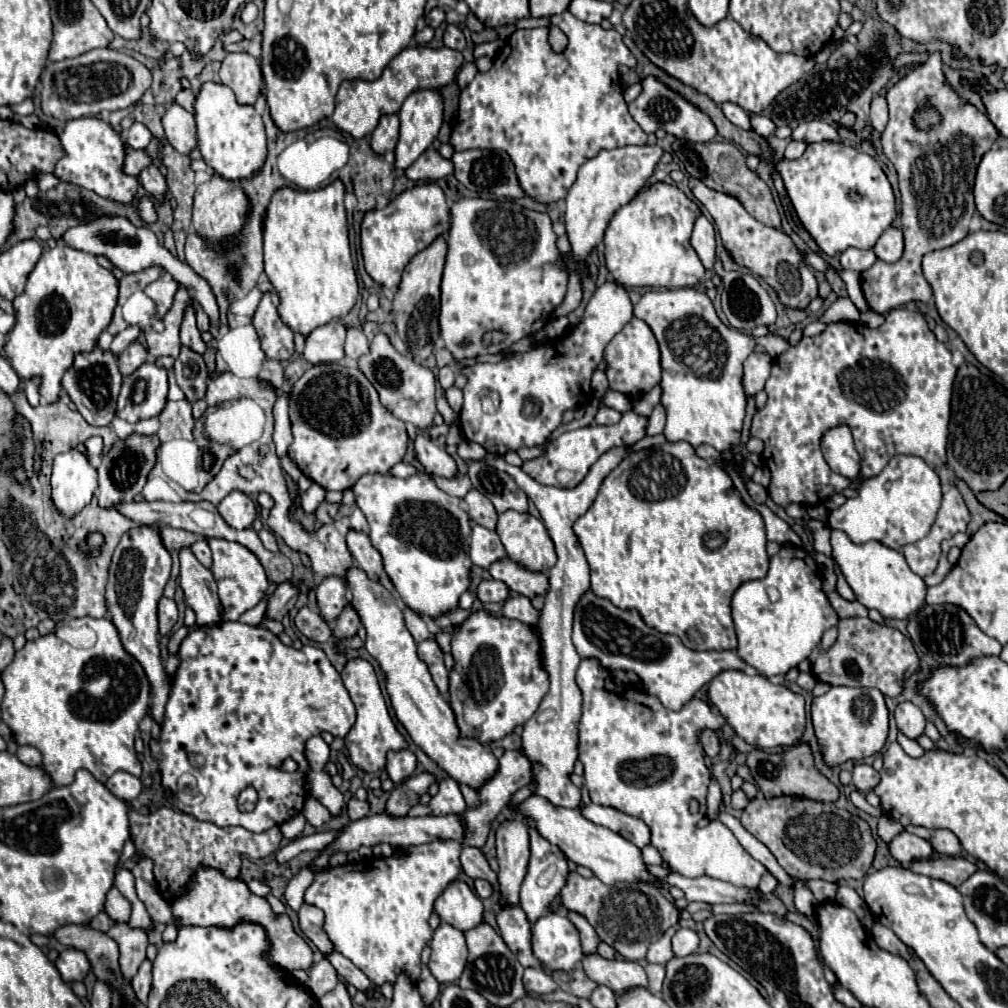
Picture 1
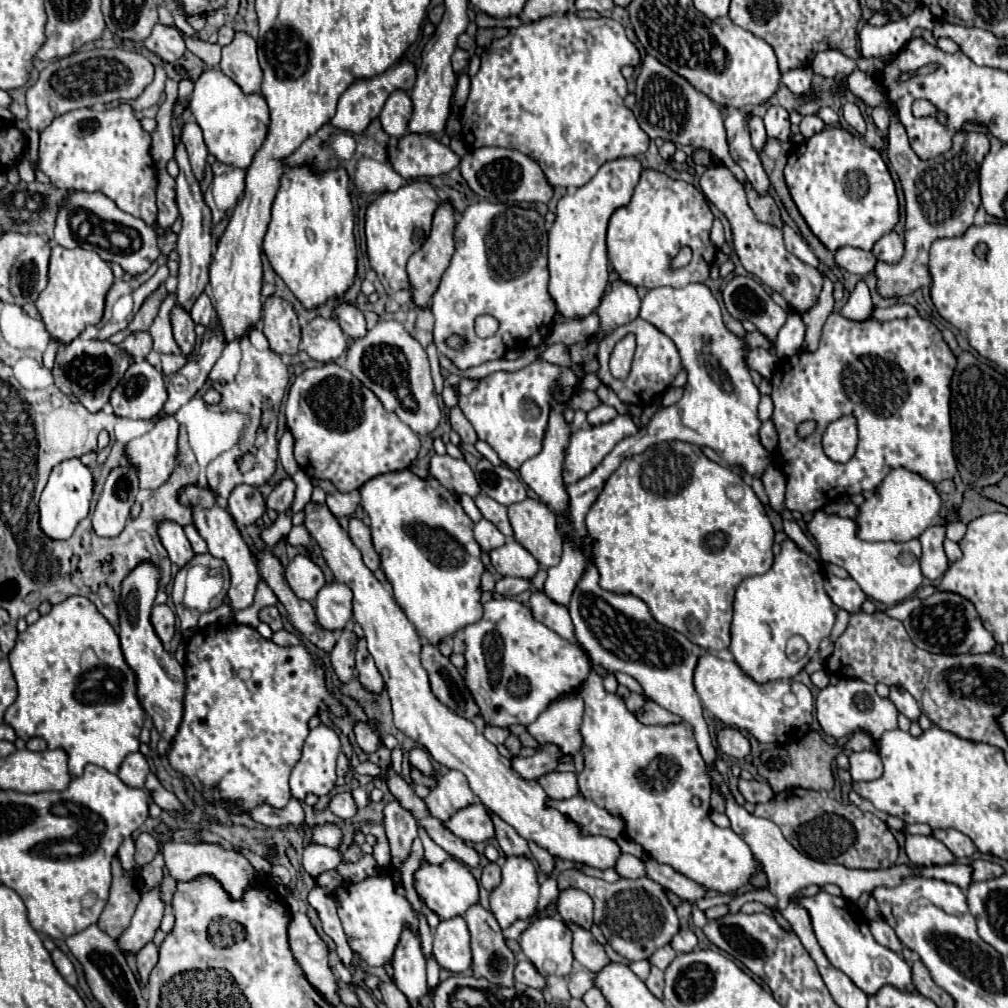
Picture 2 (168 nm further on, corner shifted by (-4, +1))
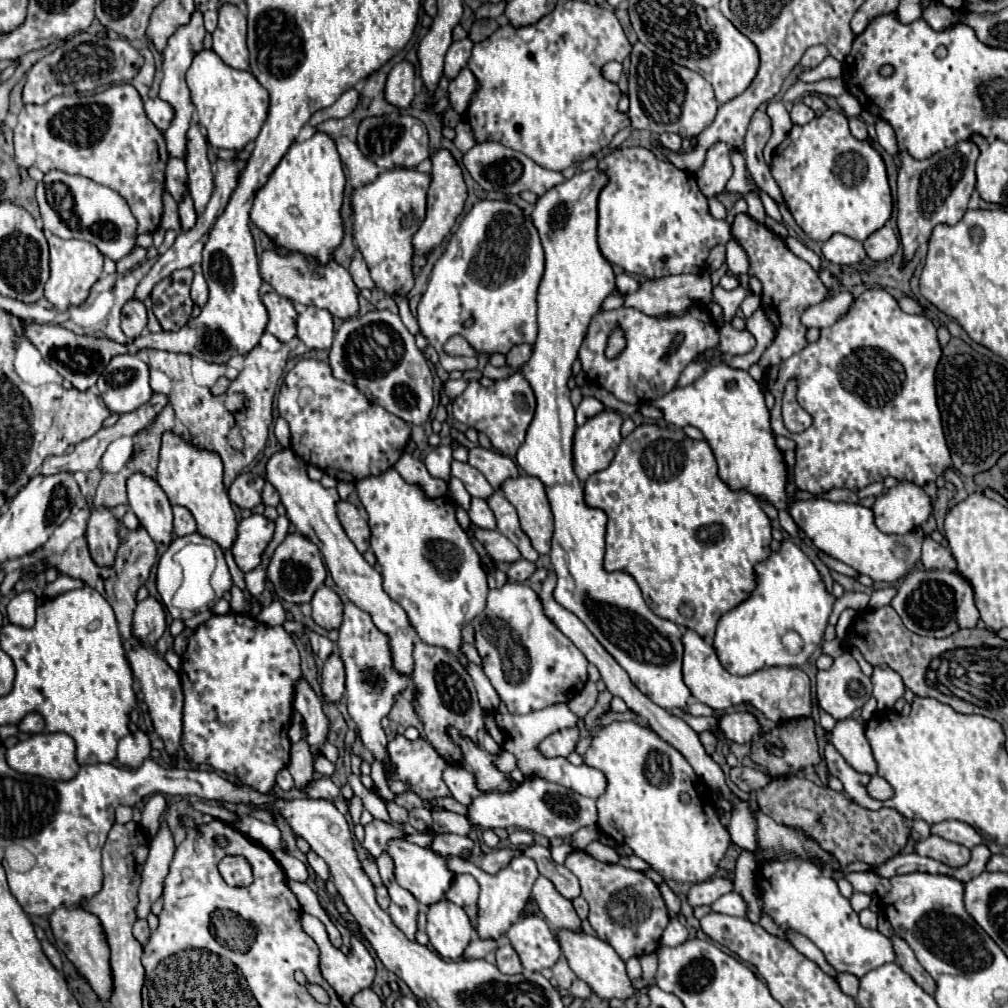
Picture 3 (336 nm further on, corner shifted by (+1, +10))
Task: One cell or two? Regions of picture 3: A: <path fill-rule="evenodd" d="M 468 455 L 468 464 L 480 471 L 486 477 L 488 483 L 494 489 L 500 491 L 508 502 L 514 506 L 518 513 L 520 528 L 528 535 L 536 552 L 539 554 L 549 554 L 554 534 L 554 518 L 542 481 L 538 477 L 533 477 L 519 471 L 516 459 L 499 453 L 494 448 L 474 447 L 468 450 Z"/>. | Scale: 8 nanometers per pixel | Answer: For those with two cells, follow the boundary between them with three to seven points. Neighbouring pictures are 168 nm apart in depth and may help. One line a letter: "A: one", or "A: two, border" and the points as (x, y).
A: two, border (522, 473), (508, 478), (500, 486), (500, 490)

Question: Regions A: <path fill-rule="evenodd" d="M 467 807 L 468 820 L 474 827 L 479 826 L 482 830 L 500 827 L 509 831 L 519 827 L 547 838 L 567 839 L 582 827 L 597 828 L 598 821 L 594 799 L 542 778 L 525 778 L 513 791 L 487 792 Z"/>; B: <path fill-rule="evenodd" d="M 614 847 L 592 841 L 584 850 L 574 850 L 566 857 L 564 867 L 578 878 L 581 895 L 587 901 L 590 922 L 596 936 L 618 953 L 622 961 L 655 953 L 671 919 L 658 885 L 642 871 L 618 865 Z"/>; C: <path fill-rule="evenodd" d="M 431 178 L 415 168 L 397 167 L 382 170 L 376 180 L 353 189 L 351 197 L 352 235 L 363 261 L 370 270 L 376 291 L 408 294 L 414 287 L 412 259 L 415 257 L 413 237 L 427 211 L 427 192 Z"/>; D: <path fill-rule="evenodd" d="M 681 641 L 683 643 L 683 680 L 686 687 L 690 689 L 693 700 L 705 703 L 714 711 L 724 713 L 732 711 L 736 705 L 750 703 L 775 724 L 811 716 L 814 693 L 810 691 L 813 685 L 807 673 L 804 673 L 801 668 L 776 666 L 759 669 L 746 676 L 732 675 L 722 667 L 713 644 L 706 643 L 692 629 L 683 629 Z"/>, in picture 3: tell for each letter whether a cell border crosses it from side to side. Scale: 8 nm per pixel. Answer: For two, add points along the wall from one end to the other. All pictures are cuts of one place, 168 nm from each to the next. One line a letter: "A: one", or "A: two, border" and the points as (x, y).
A: one
B: two, border (582, 850), (585, 850), (599, 860), (617, 864)
C: one
D: one

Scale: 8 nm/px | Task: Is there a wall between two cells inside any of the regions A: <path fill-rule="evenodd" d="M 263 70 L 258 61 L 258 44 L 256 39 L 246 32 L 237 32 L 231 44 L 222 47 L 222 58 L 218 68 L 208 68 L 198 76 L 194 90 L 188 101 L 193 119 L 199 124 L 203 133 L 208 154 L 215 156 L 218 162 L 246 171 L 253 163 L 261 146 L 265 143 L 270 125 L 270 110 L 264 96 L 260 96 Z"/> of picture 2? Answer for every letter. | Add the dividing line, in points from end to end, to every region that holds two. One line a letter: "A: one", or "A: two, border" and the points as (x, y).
A: two, border (218, 68), (244, 93), (258, 93)

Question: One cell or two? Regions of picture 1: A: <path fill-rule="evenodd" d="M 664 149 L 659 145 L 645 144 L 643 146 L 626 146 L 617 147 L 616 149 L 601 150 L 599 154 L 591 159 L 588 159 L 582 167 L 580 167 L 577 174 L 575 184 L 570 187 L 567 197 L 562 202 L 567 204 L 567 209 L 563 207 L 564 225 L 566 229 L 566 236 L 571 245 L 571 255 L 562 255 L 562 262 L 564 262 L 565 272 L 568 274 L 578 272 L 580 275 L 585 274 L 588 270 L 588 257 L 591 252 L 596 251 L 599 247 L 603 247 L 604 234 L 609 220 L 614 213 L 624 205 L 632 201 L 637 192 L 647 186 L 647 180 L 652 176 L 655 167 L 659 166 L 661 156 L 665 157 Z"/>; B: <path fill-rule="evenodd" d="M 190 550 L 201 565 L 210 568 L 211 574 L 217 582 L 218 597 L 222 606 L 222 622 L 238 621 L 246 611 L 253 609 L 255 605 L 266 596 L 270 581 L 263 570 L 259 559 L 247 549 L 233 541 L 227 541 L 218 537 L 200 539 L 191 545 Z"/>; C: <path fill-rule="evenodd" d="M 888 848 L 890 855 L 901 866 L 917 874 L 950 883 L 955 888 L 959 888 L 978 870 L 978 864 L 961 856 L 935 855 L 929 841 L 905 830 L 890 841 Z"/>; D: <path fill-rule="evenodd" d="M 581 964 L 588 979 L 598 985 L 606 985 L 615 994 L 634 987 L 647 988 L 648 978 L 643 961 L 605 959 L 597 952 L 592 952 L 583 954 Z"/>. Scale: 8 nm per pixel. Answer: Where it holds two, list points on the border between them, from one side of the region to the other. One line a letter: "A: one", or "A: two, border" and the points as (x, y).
A: one
B: two, border (206, 539), (211, 552), (210, 568)
C: two, border (934, 855), (914, 860), (908, 867)
D: one

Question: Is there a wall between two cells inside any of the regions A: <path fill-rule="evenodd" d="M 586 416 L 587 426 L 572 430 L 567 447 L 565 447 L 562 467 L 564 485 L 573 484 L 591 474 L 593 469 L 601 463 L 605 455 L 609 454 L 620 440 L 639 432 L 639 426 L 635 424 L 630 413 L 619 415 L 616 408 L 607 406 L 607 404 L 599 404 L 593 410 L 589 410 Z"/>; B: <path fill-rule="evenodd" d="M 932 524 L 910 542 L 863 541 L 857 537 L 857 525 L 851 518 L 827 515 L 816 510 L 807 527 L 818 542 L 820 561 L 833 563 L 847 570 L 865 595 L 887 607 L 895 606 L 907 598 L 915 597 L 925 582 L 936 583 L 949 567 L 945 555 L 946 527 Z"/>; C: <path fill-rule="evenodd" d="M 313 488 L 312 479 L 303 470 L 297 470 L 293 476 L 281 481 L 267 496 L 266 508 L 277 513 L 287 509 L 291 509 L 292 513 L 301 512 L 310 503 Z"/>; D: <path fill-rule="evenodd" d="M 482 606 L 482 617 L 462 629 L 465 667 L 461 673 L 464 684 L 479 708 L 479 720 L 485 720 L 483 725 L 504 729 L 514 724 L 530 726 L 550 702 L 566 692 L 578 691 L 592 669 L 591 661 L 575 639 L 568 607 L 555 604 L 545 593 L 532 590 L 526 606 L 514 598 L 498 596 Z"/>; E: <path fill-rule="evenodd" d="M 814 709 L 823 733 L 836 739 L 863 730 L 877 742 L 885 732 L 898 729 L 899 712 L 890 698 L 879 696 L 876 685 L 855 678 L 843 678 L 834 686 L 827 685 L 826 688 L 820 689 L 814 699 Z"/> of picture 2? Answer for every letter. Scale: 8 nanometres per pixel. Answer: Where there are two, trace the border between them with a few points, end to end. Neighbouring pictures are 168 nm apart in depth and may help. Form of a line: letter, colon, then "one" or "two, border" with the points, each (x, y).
A: two, border (618, 415), (599, 425), (587, 424)
B: two, border (918, 539), (920, 545), (919, 566), (922, 576), (926, 580)
C: two, border (291, 477), (295, 488), (290, 508)
D: two, border (528, 605), (530, 613), (535, 620), (542, 622), (561, 637), (577, 645)
E: one

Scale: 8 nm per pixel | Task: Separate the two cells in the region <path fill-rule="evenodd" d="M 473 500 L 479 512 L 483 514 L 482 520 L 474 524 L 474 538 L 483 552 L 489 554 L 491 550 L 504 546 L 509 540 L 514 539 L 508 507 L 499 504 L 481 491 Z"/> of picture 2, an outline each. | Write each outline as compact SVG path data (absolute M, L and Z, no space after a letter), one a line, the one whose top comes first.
M481 491L473 497L473 500L475 500L474 502L477 504L476 506L479 512L483 514L482 517L485 518L485 520L492 522L509 540L514 539L508 517L508 507L499 504L499 502L496 502L493 498L490 498L487 494L483 494Z
M485 518L474 524L474 538L479 547L481 547L481 550L487 554L491 550L504 546L509 541L508 537L505 537L492 522L485 520Z

